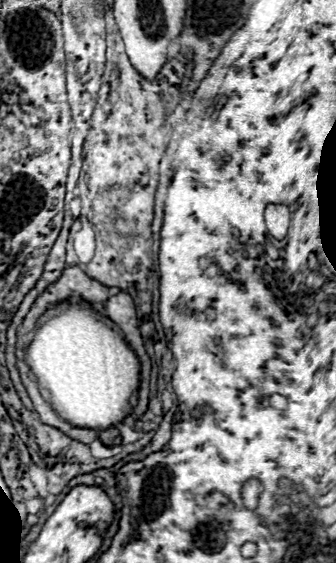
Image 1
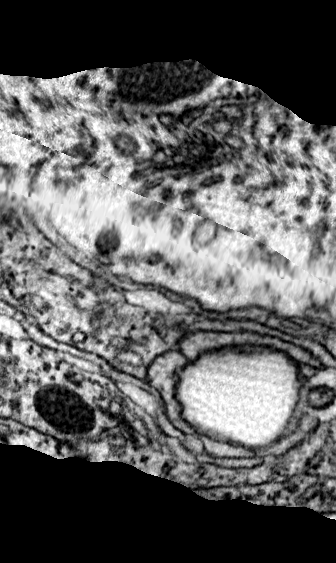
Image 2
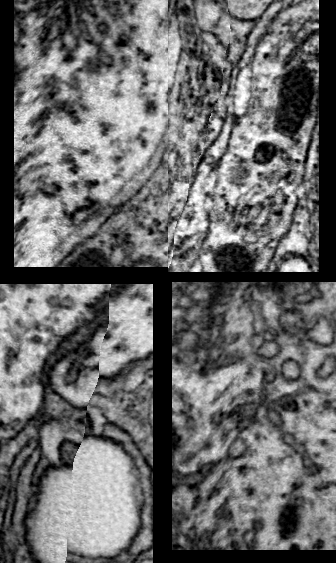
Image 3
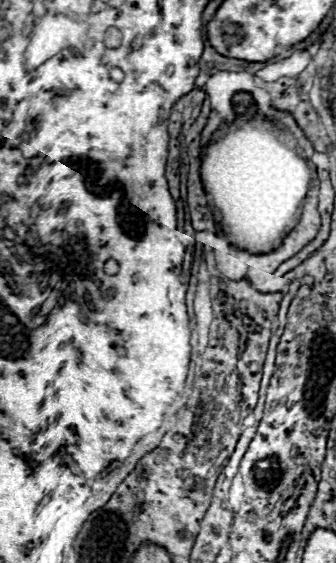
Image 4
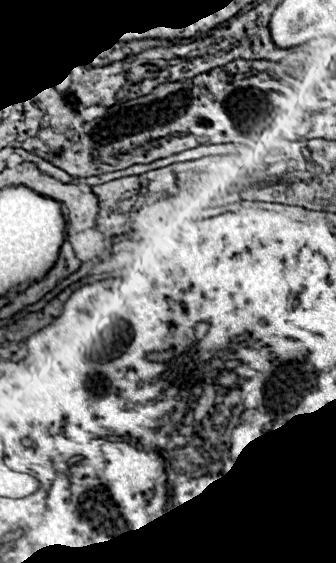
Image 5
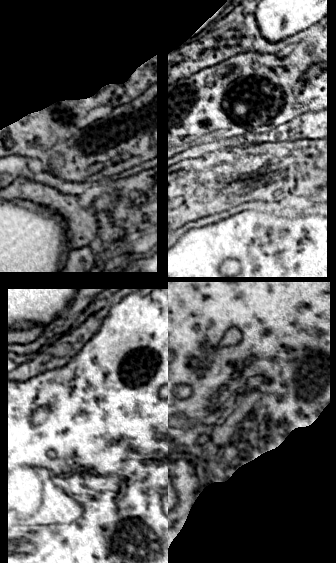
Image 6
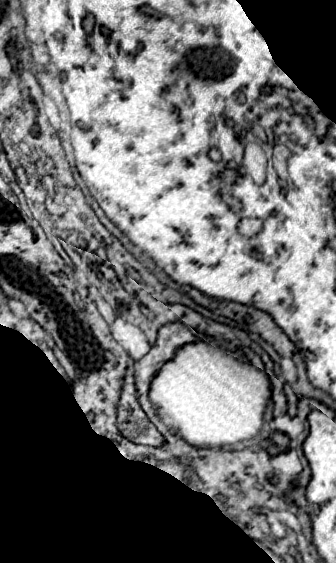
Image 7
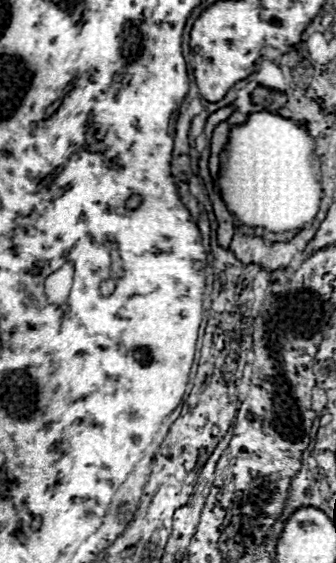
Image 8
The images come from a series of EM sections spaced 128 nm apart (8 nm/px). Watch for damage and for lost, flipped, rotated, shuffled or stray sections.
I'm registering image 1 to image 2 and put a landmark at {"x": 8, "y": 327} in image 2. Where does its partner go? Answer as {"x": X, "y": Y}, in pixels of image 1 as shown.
{"x": 73, "y": 126}

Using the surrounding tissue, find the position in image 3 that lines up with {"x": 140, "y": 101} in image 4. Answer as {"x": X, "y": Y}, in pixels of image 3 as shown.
{"x": 325, "y": 415}

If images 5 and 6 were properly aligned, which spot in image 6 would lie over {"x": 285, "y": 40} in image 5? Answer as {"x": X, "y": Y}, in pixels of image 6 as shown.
{"x": 279, "y": 28}

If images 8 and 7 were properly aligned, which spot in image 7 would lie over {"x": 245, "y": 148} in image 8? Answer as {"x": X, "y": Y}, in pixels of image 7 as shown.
{"x": 257, "y": 402}

